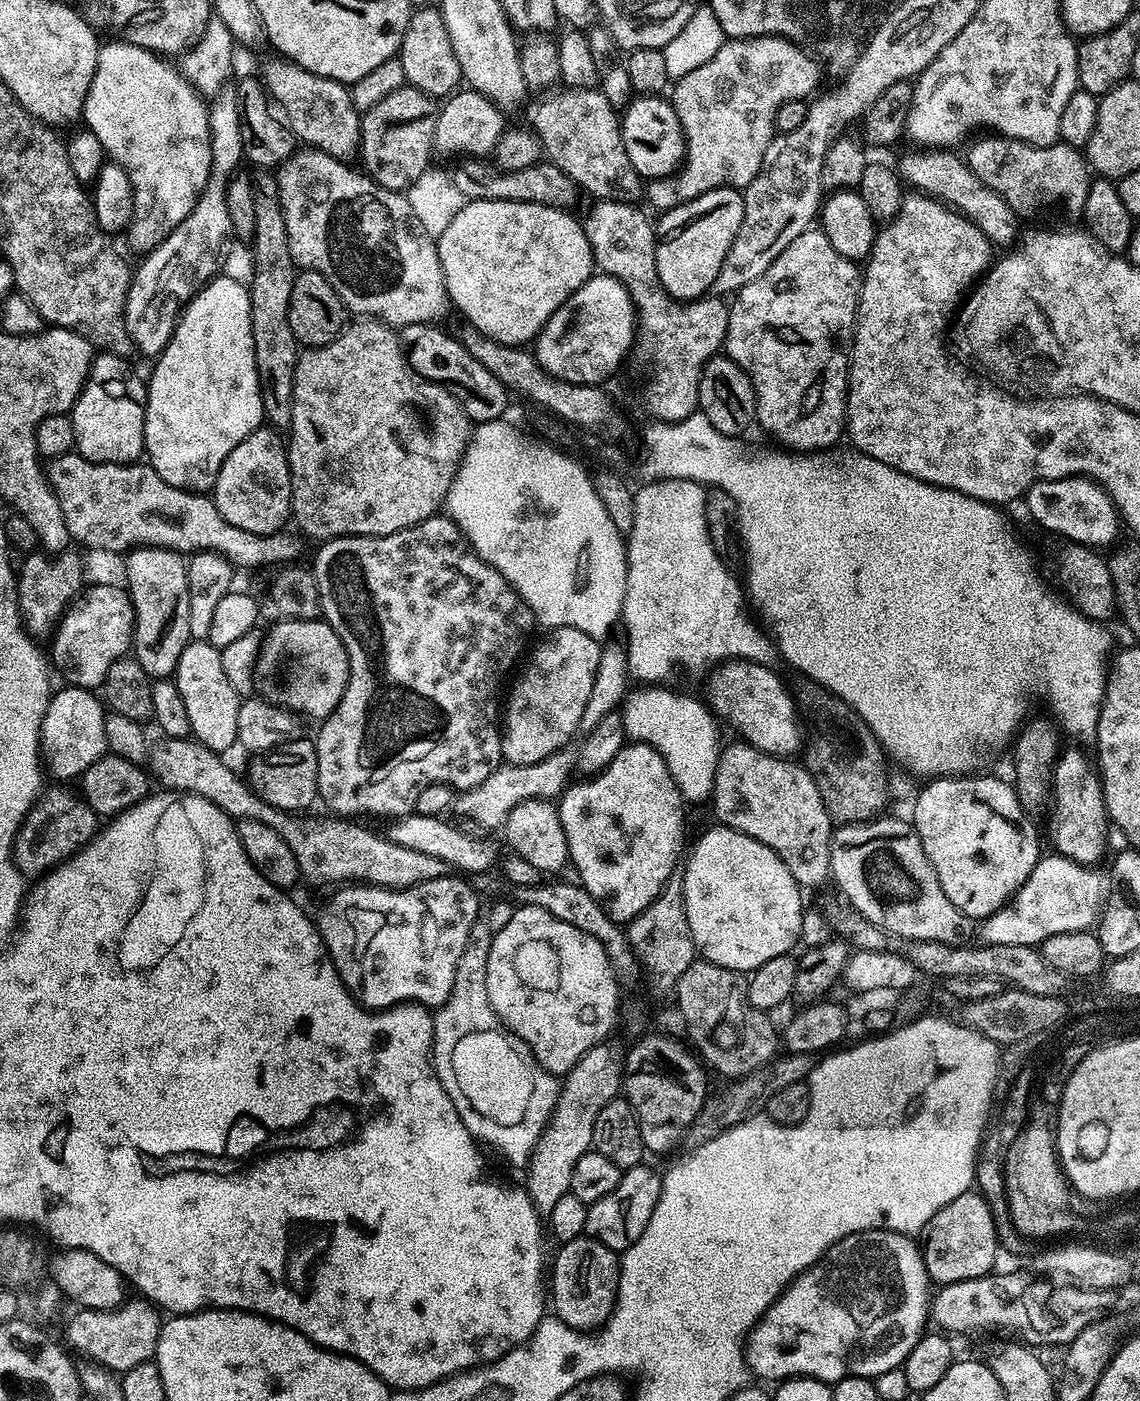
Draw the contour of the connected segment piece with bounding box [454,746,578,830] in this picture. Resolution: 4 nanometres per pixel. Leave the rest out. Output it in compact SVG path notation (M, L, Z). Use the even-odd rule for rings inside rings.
M565 746L559 748L550 758L542 758L542 762L534 762L530 766L518 766L517 764L505 763L495 768L478 786L461 791L455 797L455 811L460 811L461 817L469 816L474 822L482 822L486 830L503 829L504 824L510 818L510 812L516 806L527 800L552 800L559 797L564 789L569 787L573 779L572 771L578 768L578 752L575 747Z

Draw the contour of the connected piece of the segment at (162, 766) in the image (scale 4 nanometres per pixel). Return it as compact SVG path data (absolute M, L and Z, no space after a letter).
M163 739L161 746L156 745L149 753L148 766L151 775L158 778L160 786L167 791L175 791L202 797L206 802L221 808L226 815L240 820L257 820L266 822L290 846L290 850L296 855L296 861L300 867L301 877L309 876L312 880L340 880L336 882L367 882L379 888L412 888L415 884L421 884L427 880L437 880L440 876L449 875L450 869L446 862L438 858L430 858L430 854L421 854L418 850L406 850L406 846L398 846L385 835L371 832L368 828L362 828L352 818L332 818L336 820L299 820L296 814L285 812L283 808L275 808L267 804L261 796L256 795L251 787L243 779L236 777L236 772L230 765L224 764L225 757L199 742L191 739Z

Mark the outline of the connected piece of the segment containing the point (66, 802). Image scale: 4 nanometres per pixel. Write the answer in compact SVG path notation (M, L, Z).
M60 788L43 793L20 825L20 832L12 844L12 859L25 878L40 878L60 867L65 860L91 844L98 832L98 817L94 809L79 795L71 796Z

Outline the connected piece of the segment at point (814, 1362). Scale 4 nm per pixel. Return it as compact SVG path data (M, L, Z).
M883 1228L850 1234L829 1250L826 1262L796 1277L749 1332L746 1355L751 1375L775 1382L794 1376L814 1376L835 1382L847 1376L875 1378L886 1370L899 1368L925 1335L924 1323L927 1325L930 1320L928 1288L930 1281L924 1261L920 1259L920 1246L911 1235L886 1234Z

